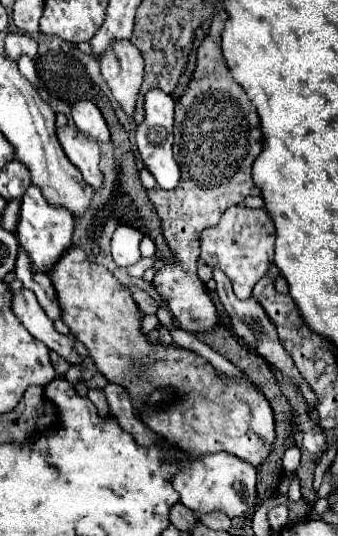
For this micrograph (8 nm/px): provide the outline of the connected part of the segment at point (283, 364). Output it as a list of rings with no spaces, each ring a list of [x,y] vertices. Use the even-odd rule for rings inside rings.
[[[213,270],[213,280],[217,282],[217,296],[219,296],[219,300],[221,300],[223,308],[225,308],[225,312],[227,312],[227,316],[231,318],[231,328],[233,328],[233,332],[235,332],[249,348],[253,348],[259,356],[263,356],[271,366],[275,366],[285,378],[289,378],[289,380],[295,384],[295,388],[303,394],[303,398],[305,398],[309,410],[313,410],[313,404],[317,404],[317,398],[313,396],[313,390],[309,388],[309,384],[305,386],[305,382],[301,380],[301,374],[297,372],[297,368],[295,368],[291,356],[285,352],[285,348],[281,346],[281,342],[279,342],[279,338],[277,338],[275,324],[269,322],[269,316],[265,316],[261,304],[255,304],[253,298],[239,300],[239,298],[233,294],[233,288],[231,288],[229,278],[227,278],[221,270]]]

